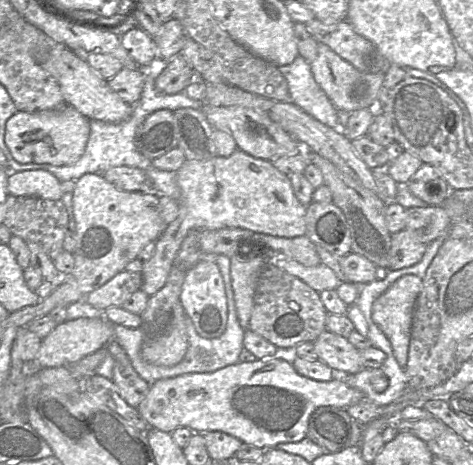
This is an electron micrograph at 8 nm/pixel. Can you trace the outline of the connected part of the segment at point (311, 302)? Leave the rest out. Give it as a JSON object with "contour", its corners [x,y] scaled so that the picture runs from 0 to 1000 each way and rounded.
{"contour":[[[564,563],[548,589],[524,708],[588,751],[617,751],[636,735],[664,735],[689,708],[691,669],[677,634],[630,596]]]}

